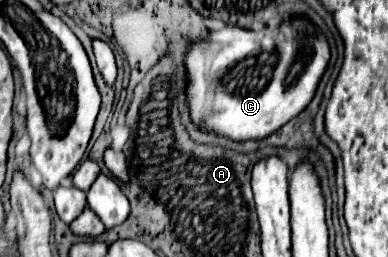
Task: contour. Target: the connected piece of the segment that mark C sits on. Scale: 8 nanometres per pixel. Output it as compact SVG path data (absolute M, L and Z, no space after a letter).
M294 16L288 28L280 34L260 34L248 32L244 28L224 28L210 32L208 40L190 46L186 54L186 66L190 76L188 102L192 118L198 124L204 124L206 130L228 136L230 140L260 140L280 126L298 116L314 98L316 88L330 62L330 44L320 34L306 34L306 18Z

